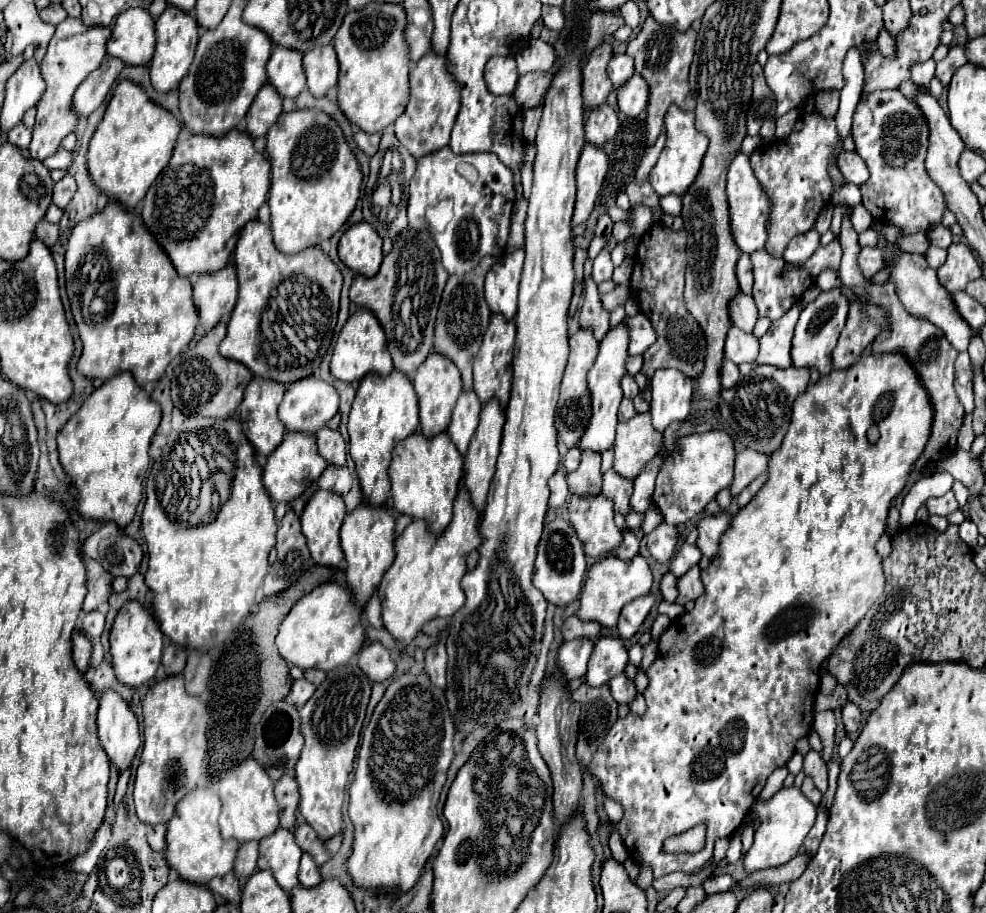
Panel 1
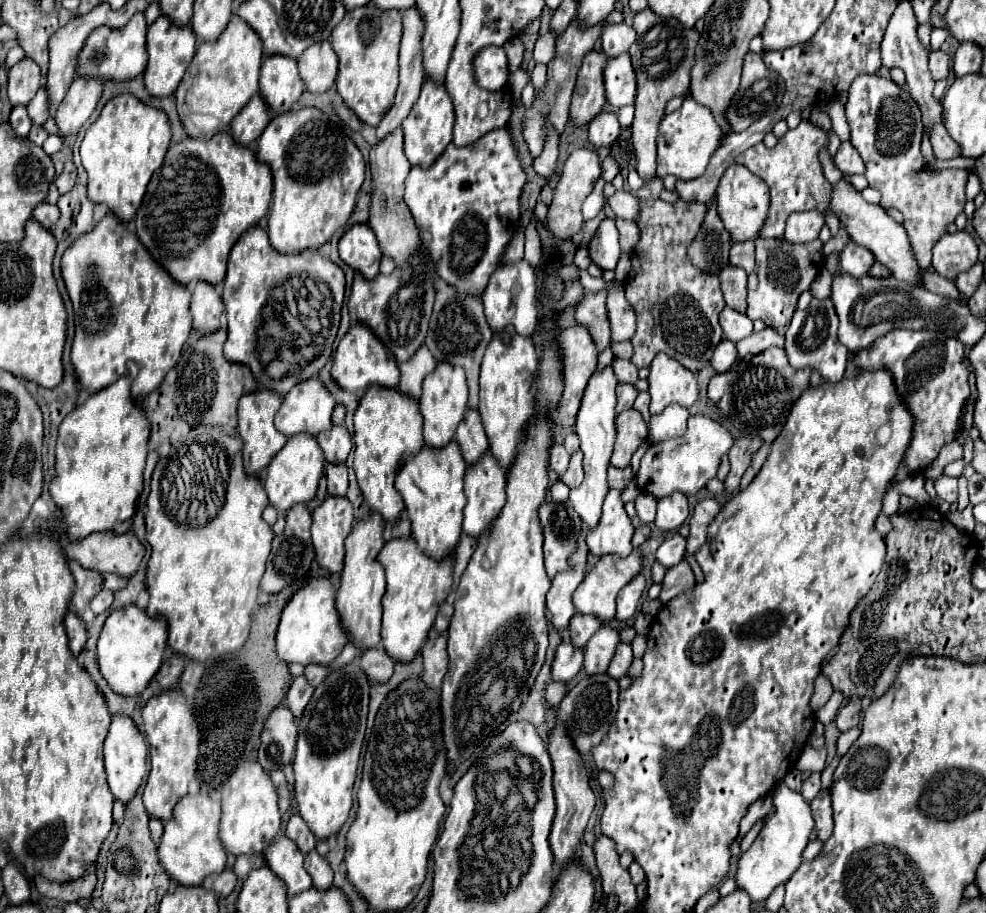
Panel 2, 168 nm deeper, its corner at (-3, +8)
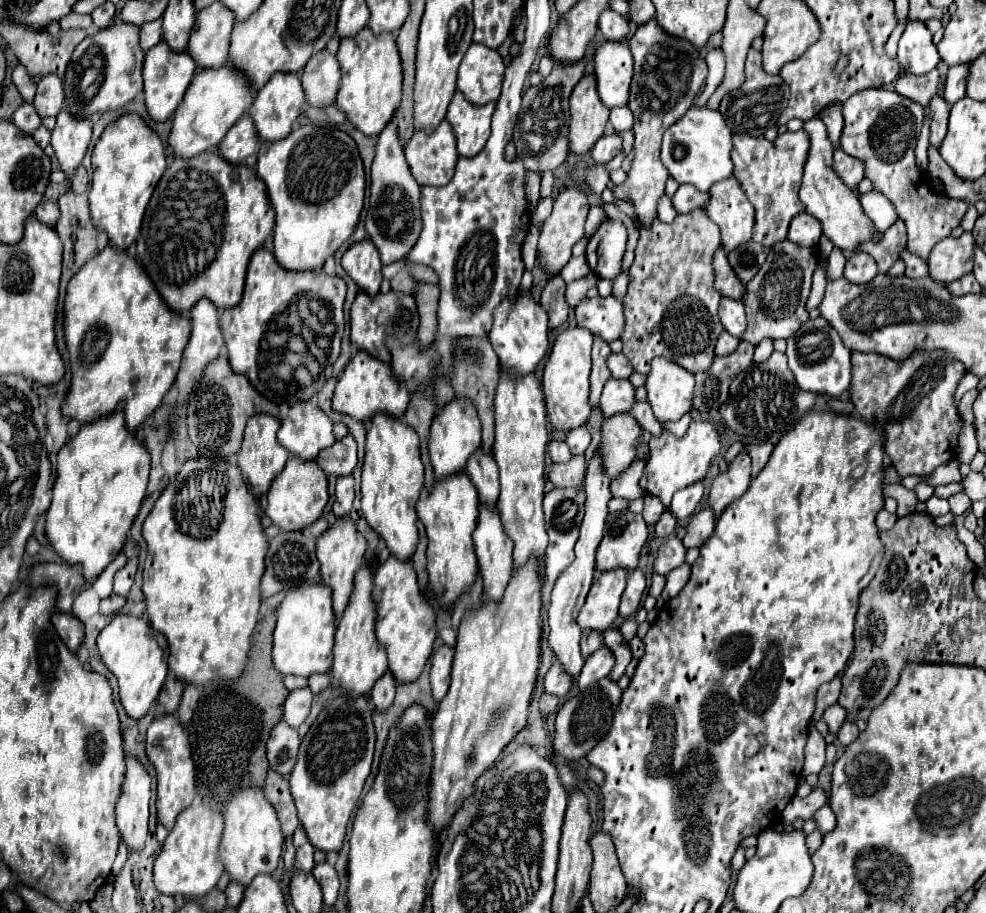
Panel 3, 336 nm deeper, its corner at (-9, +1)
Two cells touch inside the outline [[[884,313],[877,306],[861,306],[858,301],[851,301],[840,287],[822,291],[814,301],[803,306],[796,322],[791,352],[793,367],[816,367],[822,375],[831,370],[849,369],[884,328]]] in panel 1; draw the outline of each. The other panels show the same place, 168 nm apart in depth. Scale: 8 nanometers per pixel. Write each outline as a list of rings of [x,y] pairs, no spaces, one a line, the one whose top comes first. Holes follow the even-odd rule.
[[[840,287],[822,291],[814,301],[808,303],[806,307],[803,306],[792,339],[793,367],[807,369],[816,367],[822,375],[831,373],[832,352],[839,340],[842,328],[845,327],[850,308],[851,300],[844,295]]]
[[[851,301],[845,327],[832,352],[831,370],[849,369],[864,354],[864,349],[874,342],[885,326],[885,311],[877,306],[861,306]]]

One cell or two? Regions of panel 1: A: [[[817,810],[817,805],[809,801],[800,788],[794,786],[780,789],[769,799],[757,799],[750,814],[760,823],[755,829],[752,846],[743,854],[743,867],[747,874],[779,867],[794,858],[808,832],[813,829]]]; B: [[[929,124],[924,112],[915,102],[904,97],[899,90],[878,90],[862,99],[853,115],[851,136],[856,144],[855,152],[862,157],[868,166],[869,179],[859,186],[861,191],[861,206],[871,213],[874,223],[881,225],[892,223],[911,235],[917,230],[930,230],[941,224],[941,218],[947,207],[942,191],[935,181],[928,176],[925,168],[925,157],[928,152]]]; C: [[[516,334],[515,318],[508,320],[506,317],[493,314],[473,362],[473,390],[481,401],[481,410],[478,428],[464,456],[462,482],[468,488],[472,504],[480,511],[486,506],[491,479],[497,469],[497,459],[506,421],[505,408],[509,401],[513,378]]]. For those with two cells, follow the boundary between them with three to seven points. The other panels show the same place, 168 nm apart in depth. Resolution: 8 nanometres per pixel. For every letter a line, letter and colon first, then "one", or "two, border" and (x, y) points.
A: one
B: one
C: two, border (481, 404), (489, 398), (495, 397), (504, 408)

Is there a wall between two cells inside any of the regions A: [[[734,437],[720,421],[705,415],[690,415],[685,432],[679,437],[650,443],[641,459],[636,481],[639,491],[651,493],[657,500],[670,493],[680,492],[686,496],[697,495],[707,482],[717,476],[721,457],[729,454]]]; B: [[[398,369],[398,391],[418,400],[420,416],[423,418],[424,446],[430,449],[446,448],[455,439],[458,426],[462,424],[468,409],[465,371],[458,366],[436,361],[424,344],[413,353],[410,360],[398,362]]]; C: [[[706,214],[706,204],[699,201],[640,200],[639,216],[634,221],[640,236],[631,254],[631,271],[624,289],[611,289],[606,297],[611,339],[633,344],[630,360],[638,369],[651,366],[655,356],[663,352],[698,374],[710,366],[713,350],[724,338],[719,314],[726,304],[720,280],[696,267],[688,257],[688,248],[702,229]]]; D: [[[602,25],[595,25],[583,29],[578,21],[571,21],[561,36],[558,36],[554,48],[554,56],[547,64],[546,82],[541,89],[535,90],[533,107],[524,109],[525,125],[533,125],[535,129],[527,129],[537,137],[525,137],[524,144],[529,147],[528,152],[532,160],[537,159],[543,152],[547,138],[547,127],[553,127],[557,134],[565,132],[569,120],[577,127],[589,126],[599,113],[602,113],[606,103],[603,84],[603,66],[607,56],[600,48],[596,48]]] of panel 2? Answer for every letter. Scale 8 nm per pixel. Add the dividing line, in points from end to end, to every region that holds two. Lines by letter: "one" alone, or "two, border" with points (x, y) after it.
A: one
B: two, border (438, 362), (436, 367), (422, 380), (419, 399)
C: two, border (624, 289), (625, 298), (634, 310), (635, 316), (635, 329), (630, 340)
D: two, border (596, 48), (592, 49), (580, 62), (569, 104), (570, 119)

